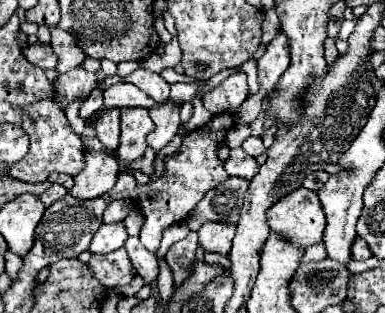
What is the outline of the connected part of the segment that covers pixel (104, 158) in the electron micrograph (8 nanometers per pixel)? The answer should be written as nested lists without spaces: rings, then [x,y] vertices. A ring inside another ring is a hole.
[[[85,150],[85,166],[83,170],[75,176],[75,186],[73,186],[73,196],[77,198],[97,198],[109,188],[113,188],[115,180],[119,174],[119,164],[117,158],[105,152],[95,152],[95,150]]]

